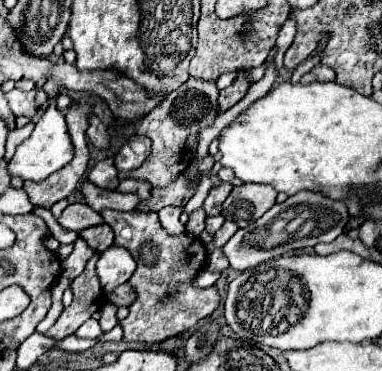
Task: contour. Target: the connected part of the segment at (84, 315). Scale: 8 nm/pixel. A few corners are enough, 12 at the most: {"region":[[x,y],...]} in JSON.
{"region":[[98,252],[72,280],[72,304],[46,336],[62,340],[100,310]]}

